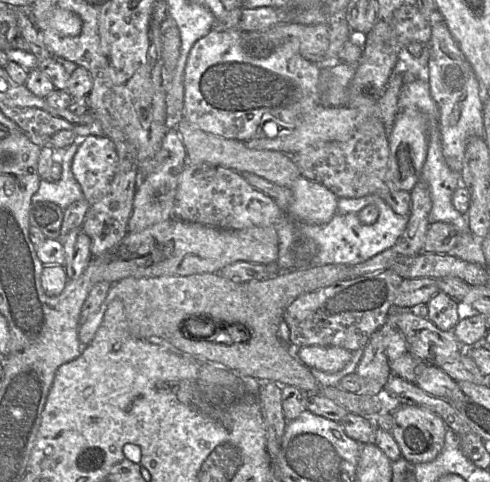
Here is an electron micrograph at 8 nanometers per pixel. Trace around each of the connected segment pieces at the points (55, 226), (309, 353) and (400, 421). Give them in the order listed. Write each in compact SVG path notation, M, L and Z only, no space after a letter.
M37 202L31 204L29 213L29 226L38 229L46 239L58 239L63 210L50 202Z
M303 346L295 349L295 355L308 368L335 373L350 361L352 353L336 346Z
M403 405L393 414L391 434L402 457L414 464L433 461L441 452L446 428L441 417L413 405Z

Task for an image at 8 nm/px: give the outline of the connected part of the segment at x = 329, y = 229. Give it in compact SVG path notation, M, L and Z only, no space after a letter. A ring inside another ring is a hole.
M371 194L356 199L338 198L337 213L326 224L295 222L295 227L317 245L317 254L309 267L327 264L355 265L392 248L405 231L408 219L409 215L401 216L394 213L379 196ZM367 205L374 205L378 209L378 218L372 225L363 224L357 216L357 213Z

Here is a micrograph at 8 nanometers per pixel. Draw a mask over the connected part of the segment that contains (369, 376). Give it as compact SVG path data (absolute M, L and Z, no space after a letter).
M381 327L372 334L370 341L363 348L355 374L360 379L360 392L363 396L375 396L384 389L391 371L384 350Z

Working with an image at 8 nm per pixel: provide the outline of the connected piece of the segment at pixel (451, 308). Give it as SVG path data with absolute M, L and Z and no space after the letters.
M438 291L426 305L427 319L443 331L452 331L459 319L463 317L462 304L444 292Z

